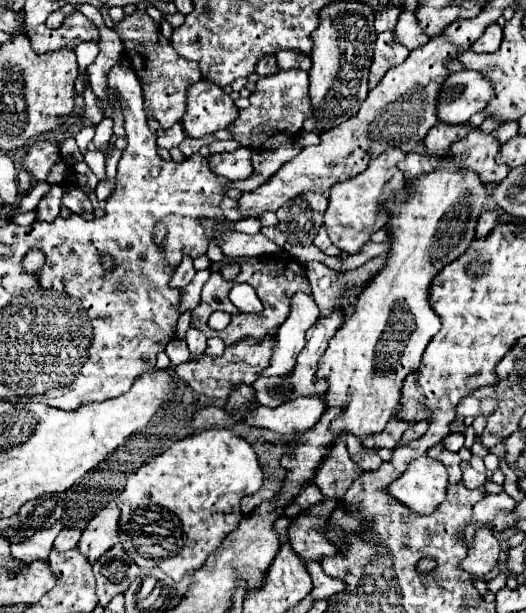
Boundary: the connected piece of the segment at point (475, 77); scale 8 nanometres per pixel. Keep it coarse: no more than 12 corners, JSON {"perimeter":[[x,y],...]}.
{"perimeter":[[476,71],[450,73],[436,117],[462,125],[486,107],[492,85]]}

